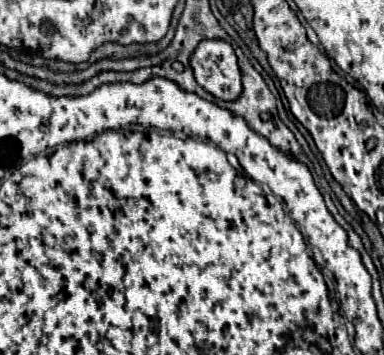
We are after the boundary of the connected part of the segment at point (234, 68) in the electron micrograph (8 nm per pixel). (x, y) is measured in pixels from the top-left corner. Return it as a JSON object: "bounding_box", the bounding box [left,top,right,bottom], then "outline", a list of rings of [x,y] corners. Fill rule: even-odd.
{"bounding_box":[190,39,242,101],"outline":[[[204,39],[190,55],[190,67],[198,85],[218,99],[234,101],[242,93],[240,69],[230,43],[222,39]]]}

